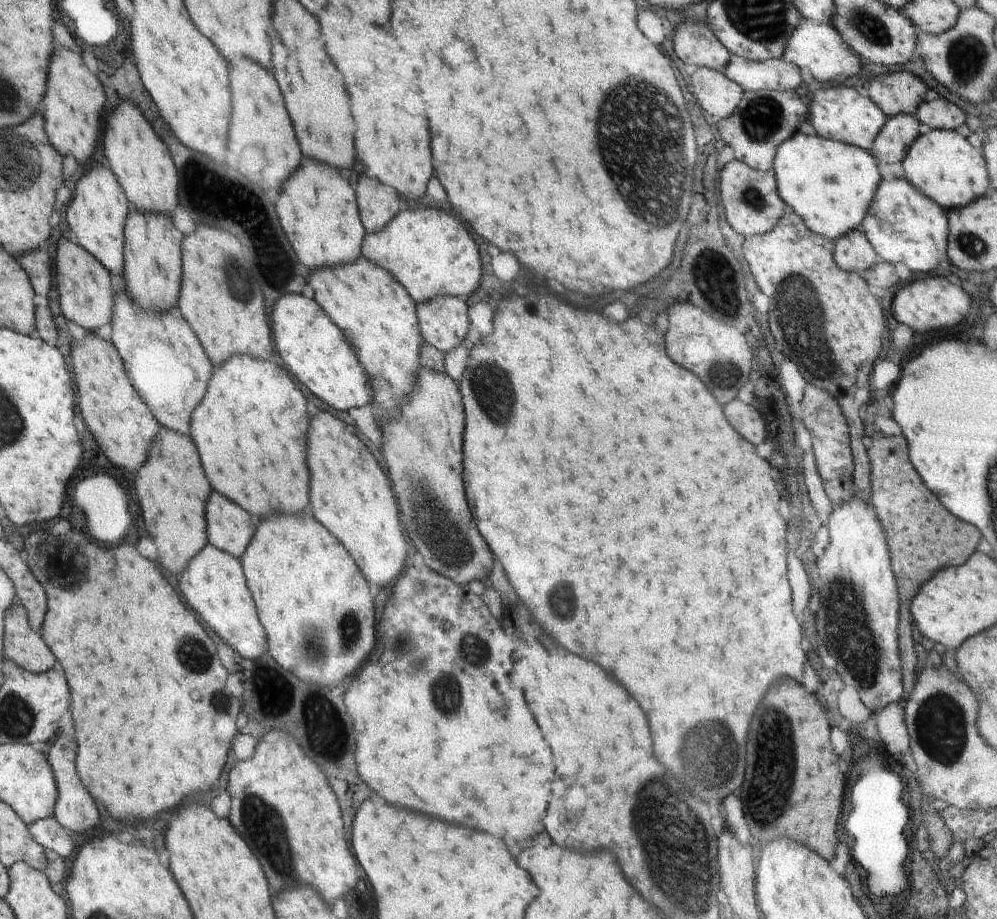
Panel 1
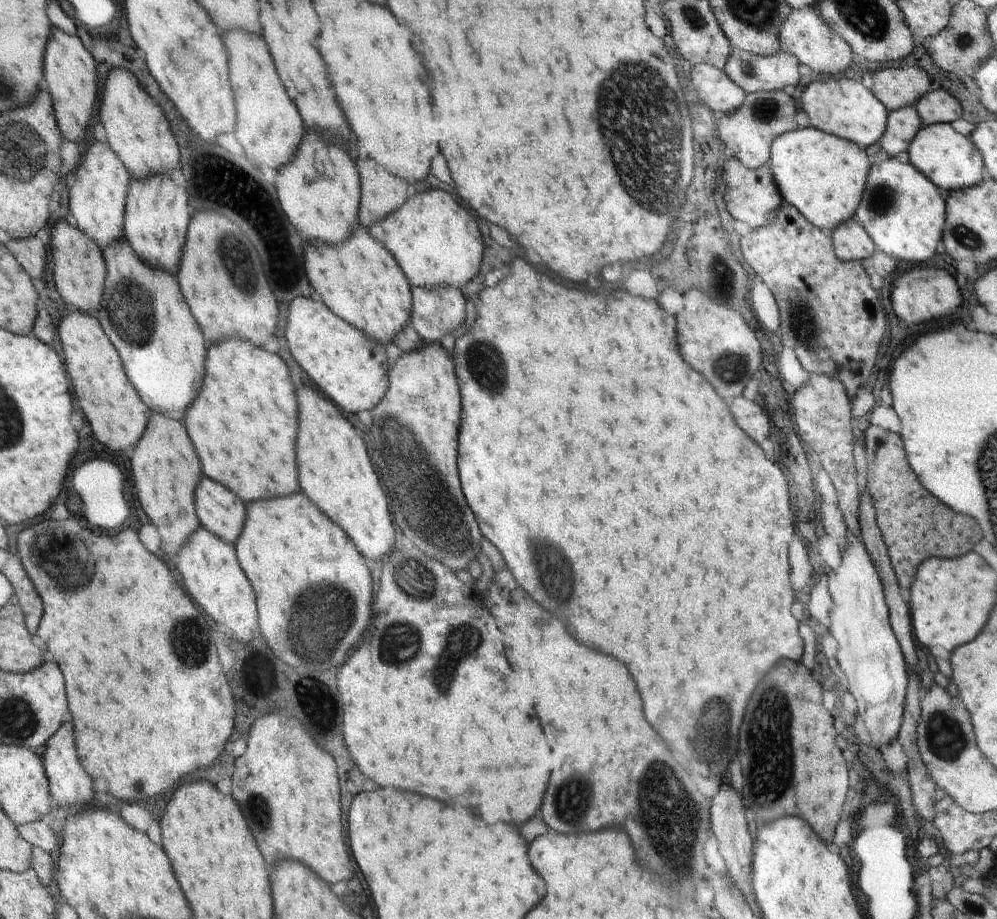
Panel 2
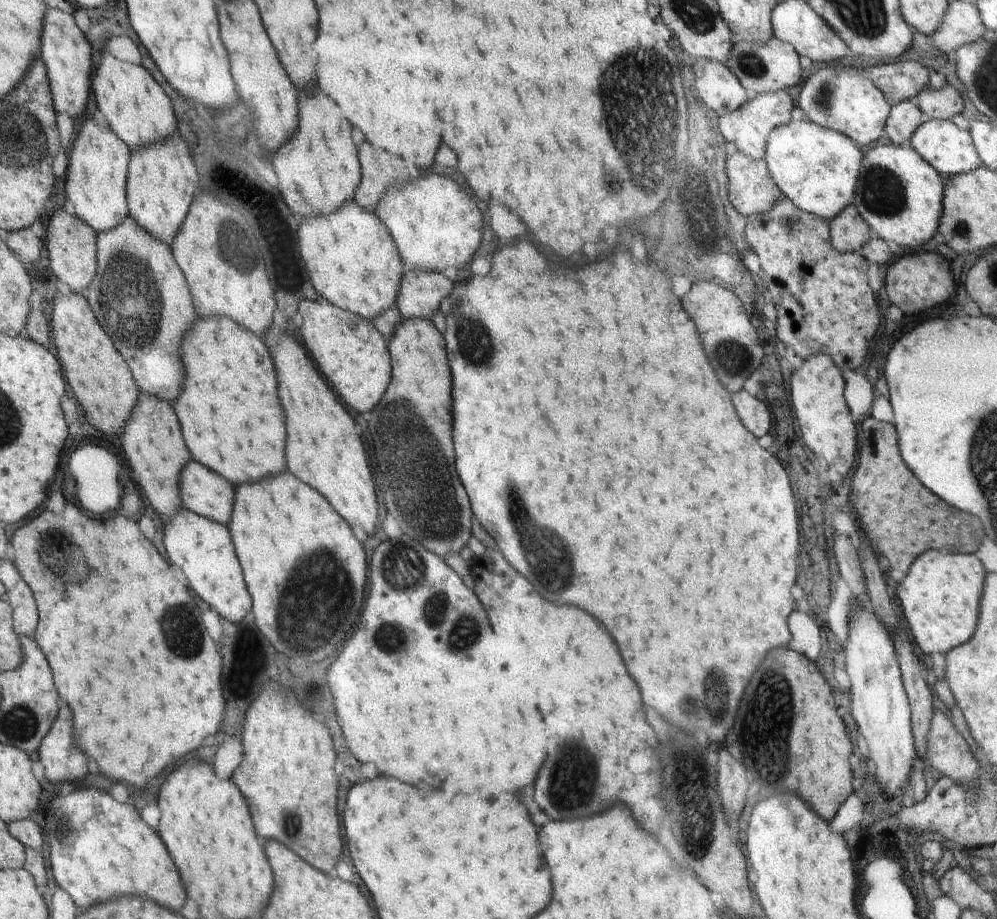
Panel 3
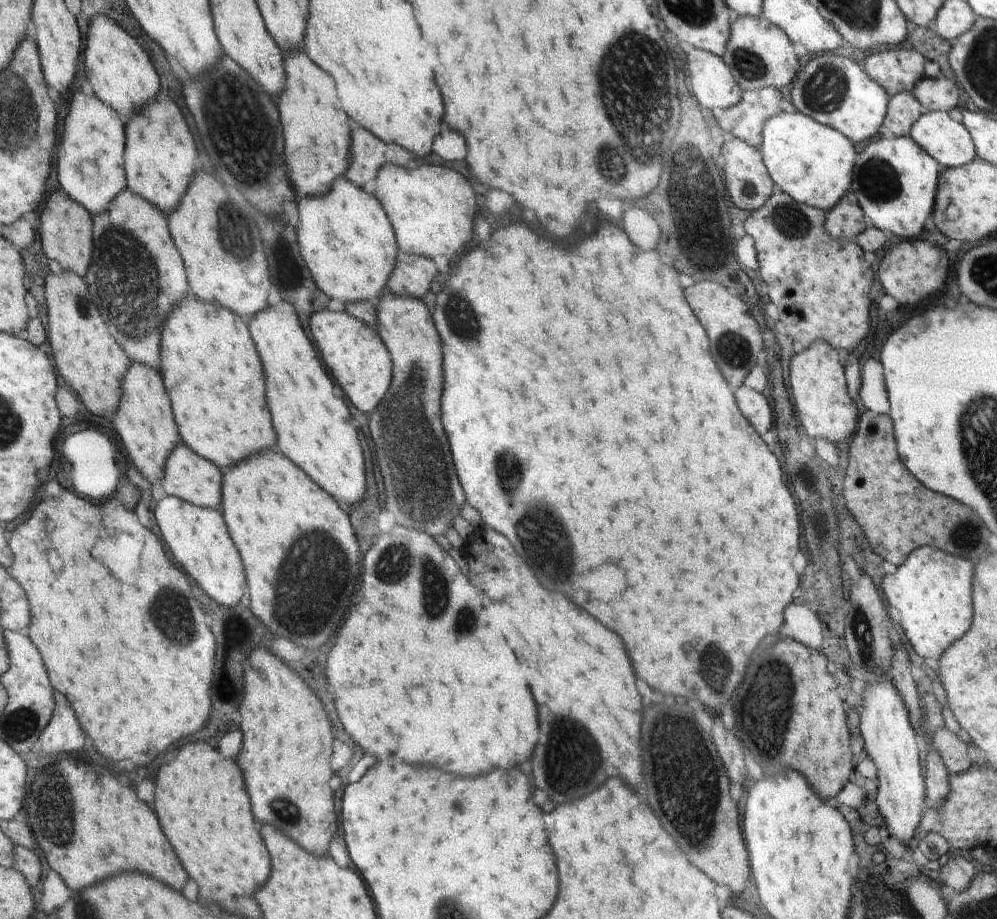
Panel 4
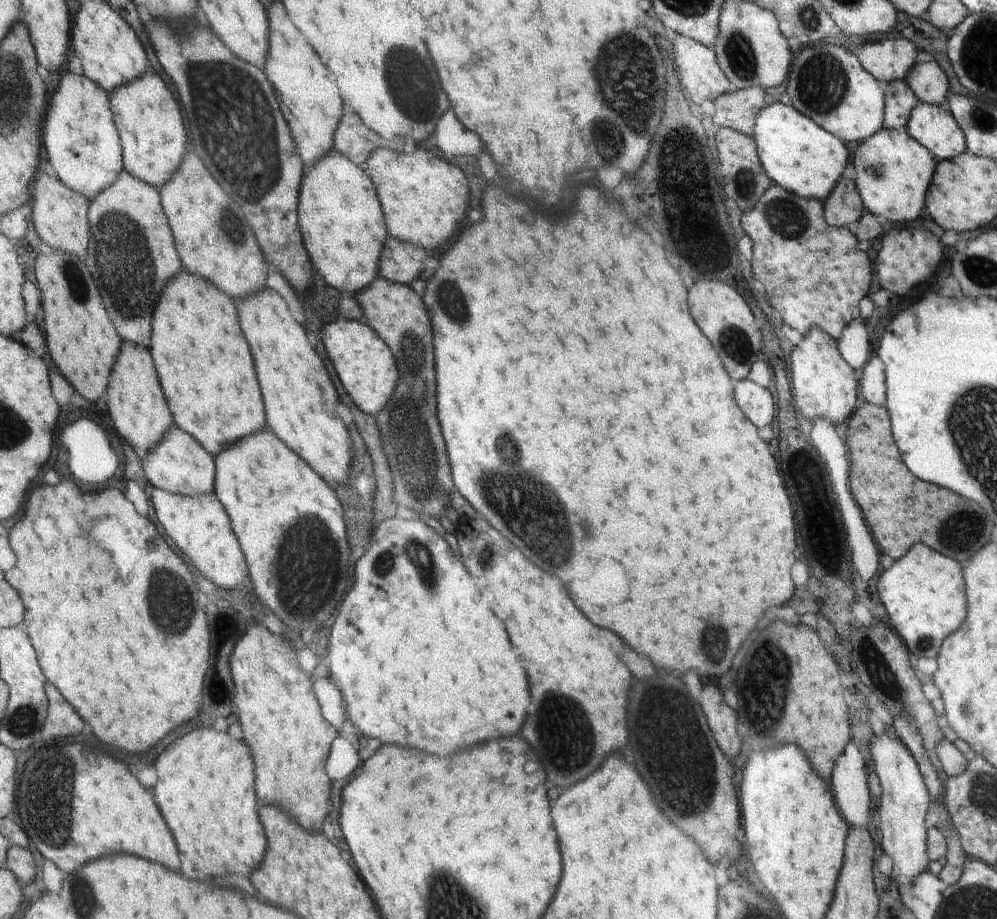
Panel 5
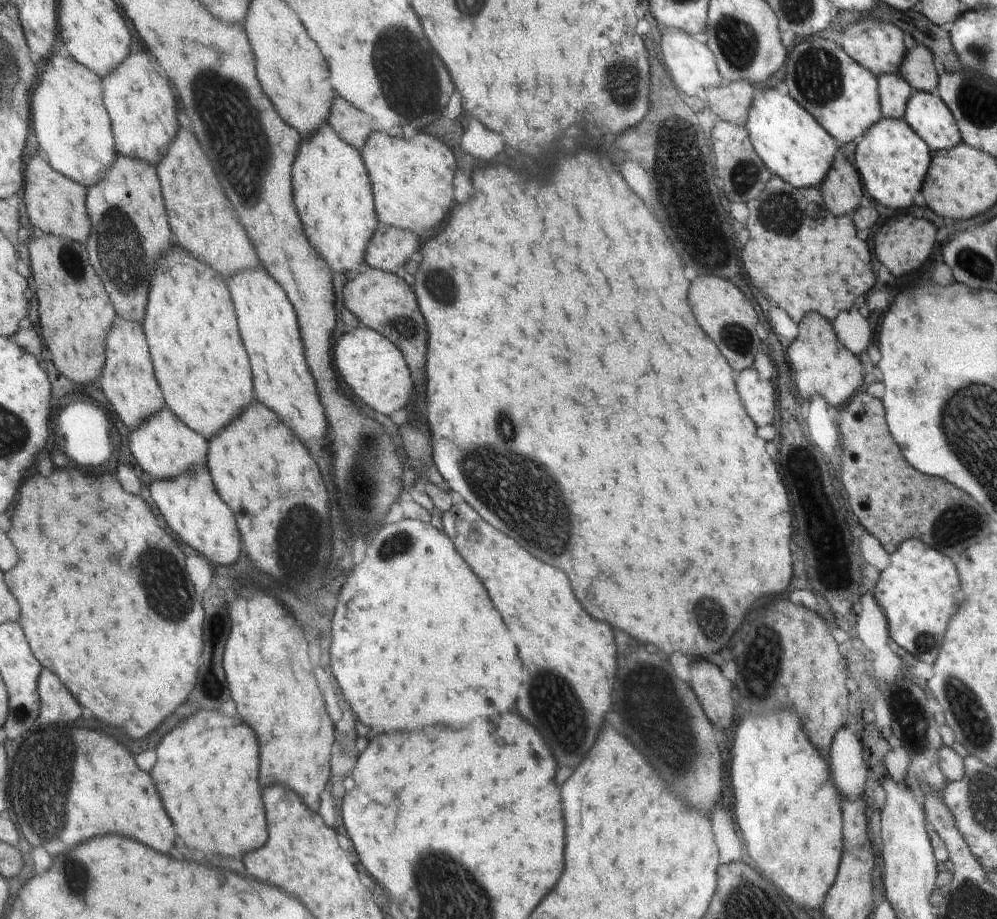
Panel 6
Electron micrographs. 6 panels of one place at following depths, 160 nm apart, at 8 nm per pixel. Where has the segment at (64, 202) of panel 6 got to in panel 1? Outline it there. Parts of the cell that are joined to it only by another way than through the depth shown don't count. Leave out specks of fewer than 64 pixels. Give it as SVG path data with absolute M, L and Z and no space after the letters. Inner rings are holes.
M59 238L57 253L57 282L62 311L74 318L88 331L108 331L113 322L116 304L116 284L111 270L85 246L76 244L76 238Z

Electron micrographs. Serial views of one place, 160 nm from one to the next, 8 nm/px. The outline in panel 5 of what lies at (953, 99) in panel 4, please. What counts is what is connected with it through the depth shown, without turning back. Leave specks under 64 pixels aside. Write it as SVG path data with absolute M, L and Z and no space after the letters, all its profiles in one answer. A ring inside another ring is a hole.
M934 60L918 63L905 76L904 81L916 93L920 102L940 105L948 94L948 78Z

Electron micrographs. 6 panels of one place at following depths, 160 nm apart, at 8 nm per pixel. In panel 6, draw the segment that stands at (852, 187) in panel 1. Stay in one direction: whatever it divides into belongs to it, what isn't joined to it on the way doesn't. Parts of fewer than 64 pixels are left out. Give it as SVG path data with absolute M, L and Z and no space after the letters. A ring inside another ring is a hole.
M766 89L753 100L745 128L766 168L794 188L820 187L834 167L836 139L793 97L782 95L777 89Z

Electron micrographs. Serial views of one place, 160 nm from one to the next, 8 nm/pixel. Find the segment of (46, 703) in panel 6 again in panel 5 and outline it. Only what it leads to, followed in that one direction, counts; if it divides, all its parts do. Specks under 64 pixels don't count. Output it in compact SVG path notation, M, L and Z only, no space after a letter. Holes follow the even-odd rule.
M50 684L49 698L51 705L49 718L43 728L42 742L44 744L46 744L46 740L52 743L54 738L70 738L70 736L84 732L86 722L82 720L78 710L66 700L66 696L52 684Z

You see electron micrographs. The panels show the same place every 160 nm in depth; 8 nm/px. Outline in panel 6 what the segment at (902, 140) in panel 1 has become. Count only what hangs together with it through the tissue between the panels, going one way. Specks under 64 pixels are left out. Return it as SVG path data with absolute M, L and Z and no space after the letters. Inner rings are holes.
M890 73L879 78L881 111L884 118L902 119L914 88L902 74Z

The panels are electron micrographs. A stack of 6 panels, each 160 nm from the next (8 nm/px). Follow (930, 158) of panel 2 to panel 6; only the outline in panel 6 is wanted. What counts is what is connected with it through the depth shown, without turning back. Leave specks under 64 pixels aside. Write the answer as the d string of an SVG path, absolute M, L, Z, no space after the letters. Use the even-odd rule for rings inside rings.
M914 90L902 119L935 153L950 151L964 142L956 117L938 94Z

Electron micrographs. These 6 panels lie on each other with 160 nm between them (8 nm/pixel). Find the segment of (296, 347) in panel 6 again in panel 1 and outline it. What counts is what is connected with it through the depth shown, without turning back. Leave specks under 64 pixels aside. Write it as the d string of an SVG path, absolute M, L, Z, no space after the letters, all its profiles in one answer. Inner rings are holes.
M327 411L314 416L314 432L310 432L314 504L310 506L314 518L322 520L322 524L350 548L350 554L358 560L358 568L366 572L366 580L384 586L400 574L406 560L406 540L398 518L398 506L386 474L362 440L346 432L346 427L347 424Z

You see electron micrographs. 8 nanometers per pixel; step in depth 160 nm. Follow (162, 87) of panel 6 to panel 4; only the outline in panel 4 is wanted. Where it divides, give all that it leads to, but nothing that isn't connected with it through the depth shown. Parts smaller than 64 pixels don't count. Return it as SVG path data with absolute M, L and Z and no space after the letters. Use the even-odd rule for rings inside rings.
M172 98L154 100L150 108L142 108L138 116L132 116L128 136L130 148L126 156L126 168L129 187L170 214L180 206L188 186L193 182L196 162L200 156L192 130L182 114L182 108Z

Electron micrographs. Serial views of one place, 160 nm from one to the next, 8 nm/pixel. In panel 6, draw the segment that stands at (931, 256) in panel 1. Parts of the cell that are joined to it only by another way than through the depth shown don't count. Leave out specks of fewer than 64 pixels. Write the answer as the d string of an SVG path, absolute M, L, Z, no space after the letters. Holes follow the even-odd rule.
M882 117L856 143L855 161L871 200L894 210L910 208L914 194L920 190L930 168L926 141L903 119Z

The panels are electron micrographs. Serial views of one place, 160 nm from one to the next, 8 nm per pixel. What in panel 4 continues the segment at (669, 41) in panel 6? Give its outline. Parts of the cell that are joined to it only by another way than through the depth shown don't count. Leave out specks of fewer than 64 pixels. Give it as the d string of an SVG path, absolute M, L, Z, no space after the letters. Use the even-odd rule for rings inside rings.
M689 46L686 62L692 94L704 108L725 110L740 102L741 87L721 56Z

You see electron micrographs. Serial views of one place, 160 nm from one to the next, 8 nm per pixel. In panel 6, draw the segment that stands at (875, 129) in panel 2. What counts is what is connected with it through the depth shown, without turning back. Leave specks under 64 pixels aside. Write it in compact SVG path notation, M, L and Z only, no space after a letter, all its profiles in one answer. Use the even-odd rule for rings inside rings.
M816 37L794 45L784 82L788 94L839 143L857 141L883 117L879 78L851 58L838 42Z

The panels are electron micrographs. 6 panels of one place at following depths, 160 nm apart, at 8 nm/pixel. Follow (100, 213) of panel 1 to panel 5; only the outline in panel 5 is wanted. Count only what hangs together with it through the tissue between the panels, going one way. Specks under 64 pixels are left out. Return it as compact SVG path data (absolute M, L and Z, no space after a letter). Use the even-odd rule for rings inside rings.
M64 69L64 78L61 78L59 87L54 90L49 114L46 115L45 148L48 150L49 162L54 164L58 176L66 184L84 193L90 201L96 199L107 188L114 186L125 170L124 148L112 108L109 90L86 74L80 75Z

